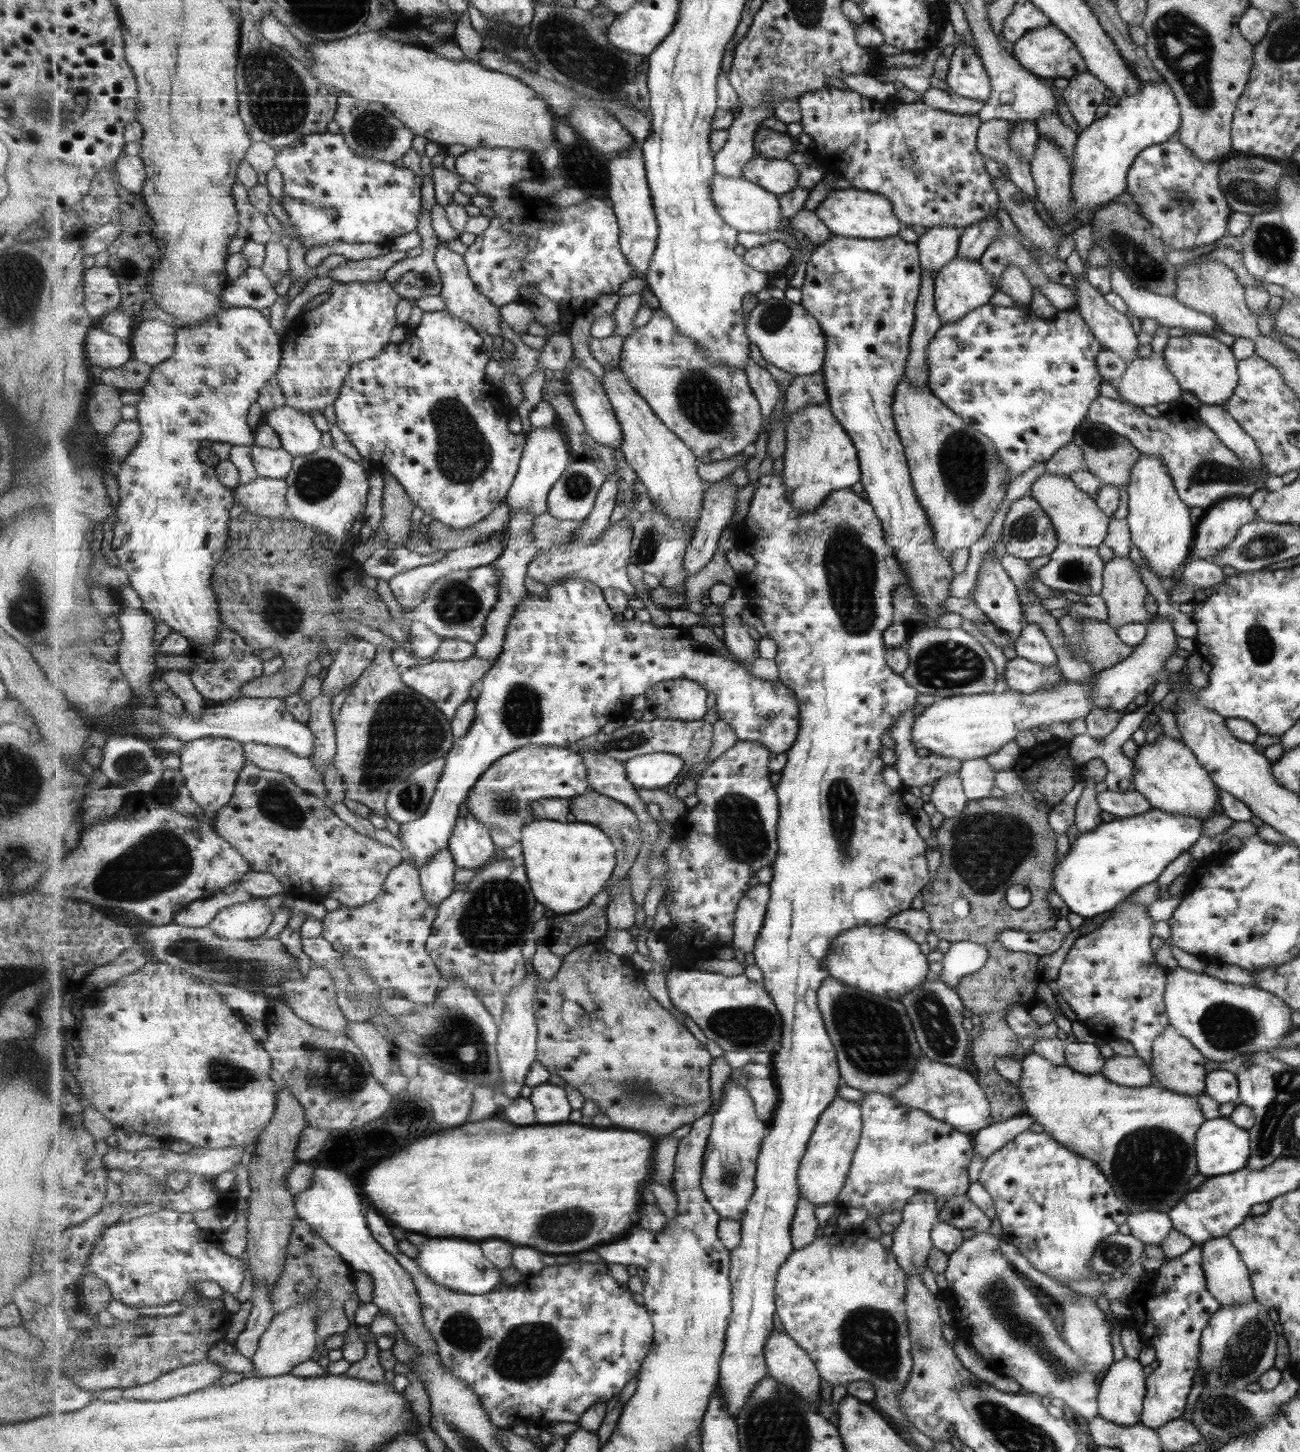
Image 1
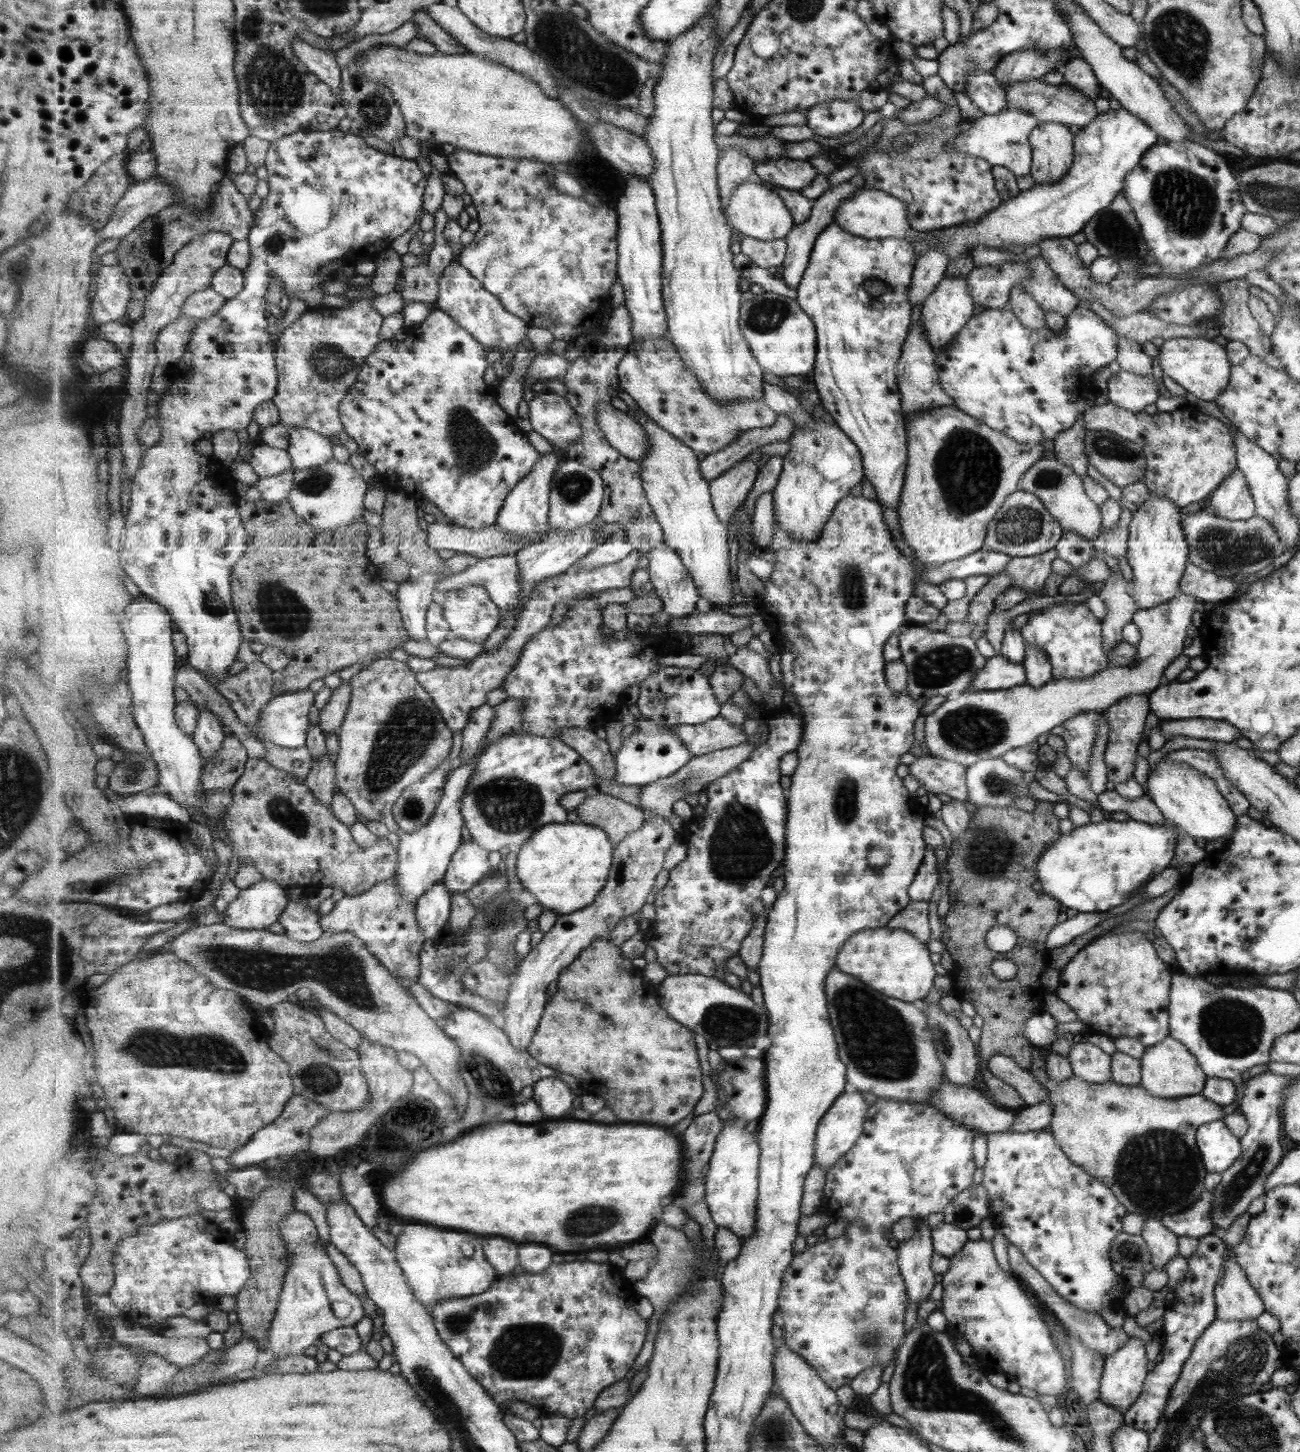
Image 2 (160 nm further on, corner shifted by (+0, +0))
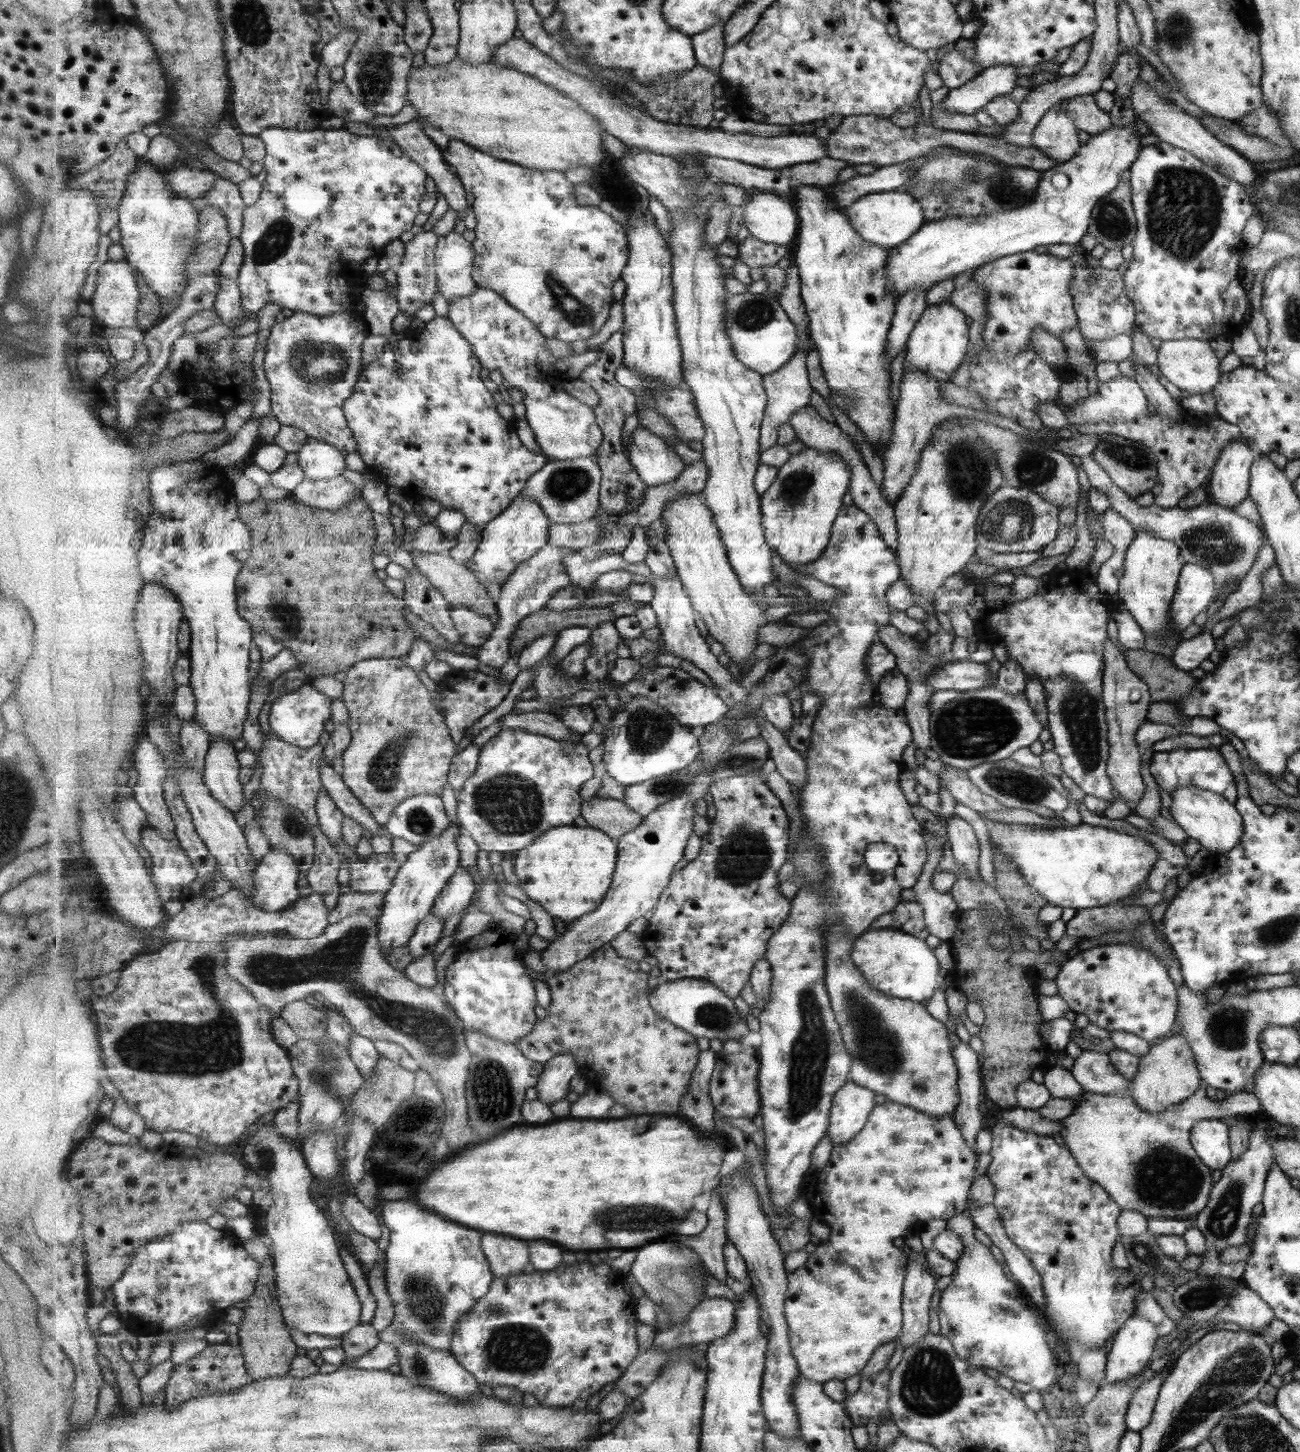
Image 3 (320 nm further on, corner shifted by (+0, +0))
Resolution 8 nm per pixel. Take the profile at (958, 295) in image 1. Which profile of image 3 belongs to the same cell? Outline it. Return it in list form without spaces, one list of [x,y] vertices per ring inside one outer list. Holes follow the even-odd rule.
[[[943,300],[925,307],[919,321],[911,330],[905,345],[904,368],[914,368],[939,383],[946,383],[958,370],[967,350],[965,316],[953,304]]]

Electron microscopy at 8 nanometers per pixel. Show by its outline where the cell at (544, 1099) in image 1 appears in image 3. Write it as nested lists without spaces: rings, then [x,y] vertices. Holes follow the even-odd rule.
[[[565,1051],[555,1056],[545,1065],[544,1073],[535,1088],[538,1098],[548,1105],[567,1098],[571,1092],[569,1082],[577,1076],[579,1069],[575,1053]]]

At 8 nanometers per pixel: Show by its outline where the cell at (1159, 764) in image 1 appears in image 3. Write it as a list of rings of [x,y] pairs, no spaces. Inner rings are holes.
[[[1182,786],[1171,793],[1171,805],[1168,810],[1183,832],[1206,848],[1210,856],[1230,852],[1240,842],[1244,830],[1242,818],[1234,808],[1233,802],[1227,801],[1220,795],[1194,786]]]

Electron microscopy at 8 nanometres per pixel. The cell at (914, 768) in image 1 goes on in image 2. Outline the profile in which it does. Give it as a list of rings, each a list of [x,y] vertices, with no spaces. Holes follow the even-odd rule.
[[[916,752],[915,761],[908,765],[909,775],[926,792],[945,794],[955,801],[966,801],[965,766],[956,762]]]

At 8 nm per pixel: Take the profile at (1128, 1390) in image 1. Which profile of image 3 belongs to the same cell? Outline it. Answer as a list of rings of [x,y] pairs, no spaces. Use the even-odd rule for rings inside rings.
[[[1131,1315],[1123,1323],[1114,1334],[1106,1356],[1104,1383],[1123,1382],[1145,1368],[1157,1340],[1155,1325],[1139,1315]]]

